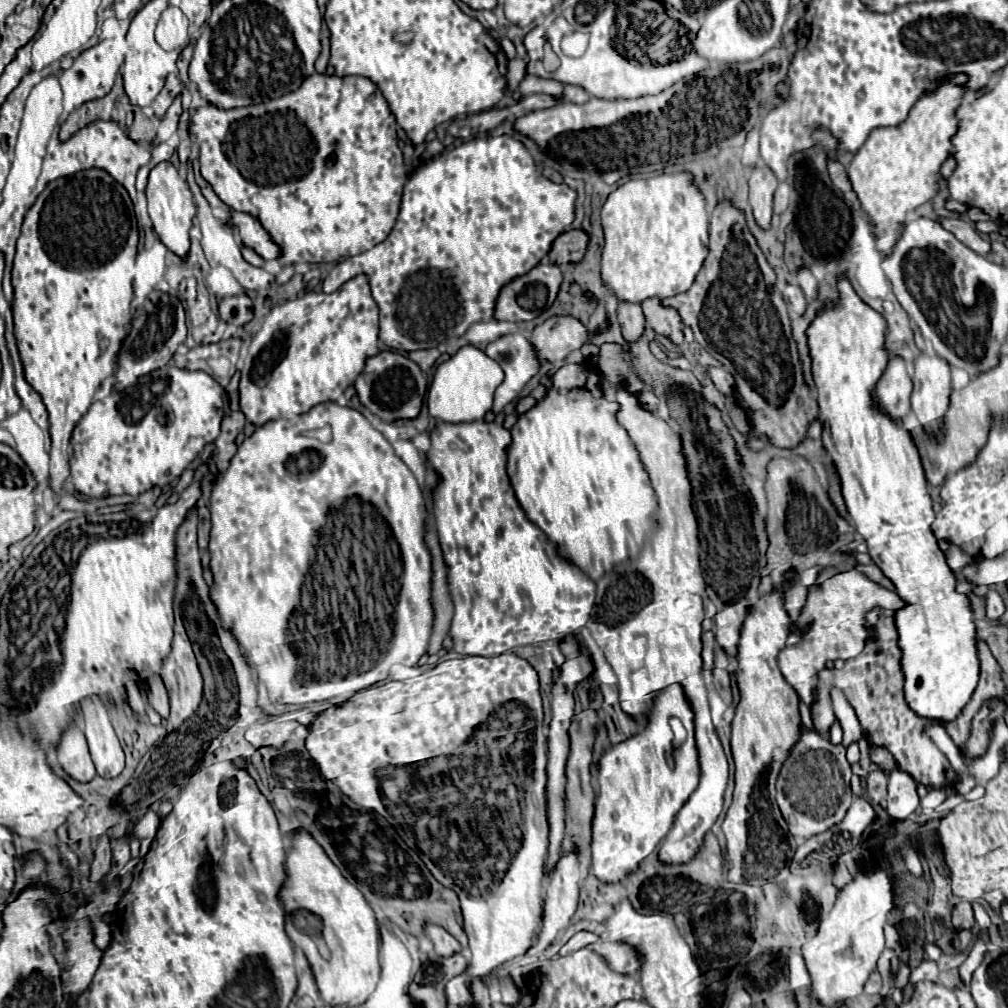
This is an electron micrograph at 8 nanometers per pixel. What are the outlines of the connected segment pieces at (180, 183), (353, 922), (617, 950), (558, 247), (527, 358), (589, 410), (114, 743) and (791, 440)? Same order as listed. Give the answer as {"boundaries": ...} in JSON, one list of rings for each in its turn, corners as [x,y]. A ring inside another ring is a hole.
{"boundaries":[[[[161,161],[149,171],[145,193],[147,193],[147,203],[149,203],[149,217],[153,221],[153,229],[157,231],[159,239],[167,245],[167,249],[177,253],[179,257],[187,255],[189,229],[191,229],[191,221],[197,213],[197,207],[195,207],[187,181],[181,177],[181,173],[173,167],[171,161]]],[[[301,827],[293,831],[285,873],[287,879],[279,889],[279,899],[285,909],[285,931],[289,939],[303,949],[319,995],[327,1003],[363,1003],[373,991],[373,985],[379,981],[379,923],[375,913],[365,903],[363,893],[341,875],[341,871],[325,855],[323,847],[319,847],[319,843]],[[299,909],[321,917],[321,937],[329,949],[329,959],[325,959],[317,949],[317,943],[307,933],[303,933],[299,925],[295,925],[293,913]]],[[[598,941],[591,945],[591,949],[596,951],[610,967],[617,973],[623,975],[635,975],[639,971],[639,957],[633,947],[623,945],[621,942],[601,942]]],[[[581,229],[565,231],[551,245],[549,259],[555,265],[561,265],[561,263],[577,263],[577,261],[583,259],[585,249],[587,249],[587,243],[589,243],[589,237]]],[[[509,333],[489,343],[485,353],[495,359],[505,371],[503,383],[495,391],[493,413],[499,413],[507,403],[511,403],[525,383],[539,371],[541,361],[535,355],[533,345],[523,333]]],[[[583,359],[583,363],[565,363],[553,373],[551,387],[547,389],[547,395],[541,401],[537,401],[527,413],[519,415],[517,423],[511,427],[511,447],[507,447],[507,475],[511,479],[511,487],[515,491],[515,499],[523,507],[527,519],[531,523],[535,523],[547,535],[547,539],[551,543],[557,545],[557,551],[563,559],[567,559],[569,563],[579,567],[593,581],[597,581],[607,569],[615,567],[617,563],[635,557],[639,553],[639,549],[643,547],[645,537],[655,529],[655,519],[653,519],[653,513],[655,513],[655,507],[657,507],[655,491],[653,491],[649,475],[643,467],[643,461],[639,459],[639,451],[635,451],[635,445],[631,443],[631,437],[627,435],[627,431],[617,421],[617,411],[619,411],[619,403],[609,401],[605,397],[601,375],[587,359]]],[[[97,695],[83,699],[81,713],[85,719],[85,737],[97,773],[101,777],[117,777],[125,767],[125,755],[103,701]]],[[[721,201],[711,213],[711,243],[709,255],[695,277],[695,283],[683,293],[663,301],[669,307],[675,307],[683,323],[693,329],[695,341],[711,351],[725,367],[735,375],[739,403],[749,411],[753,433],[765,435],[777,447],[795,447],[805,439],[805,431],[813,419],[819,415],[817,401],[809,397],[809,389],[803,383],[801,375],[793,375],[797,369],[791,361],[789,337],[783,327],[781,307],[785,307],[781,293],[775,287],[775,271],[767,263],[763,251],[759,249],[755,237],[749,233],[745,215],[739,211],[733,201]]]]}

